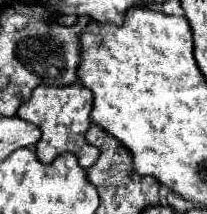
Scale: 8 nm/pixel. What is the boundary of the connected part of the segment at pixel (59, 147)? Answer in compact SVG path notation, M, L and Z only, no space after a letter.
M79 82L71 84L71 86L63 86L63 88L39 86L33 92L33 96L17 110L17 116L39 126L41 140L37 142L35 152L43 164L51 164L63 152L71 152L77 156L79 166L83 170L87 170L99 158L99 150L85 142L85 132L91 126L91 118L89 118L91 108L93 108L93 94L89 88L81 86Z

